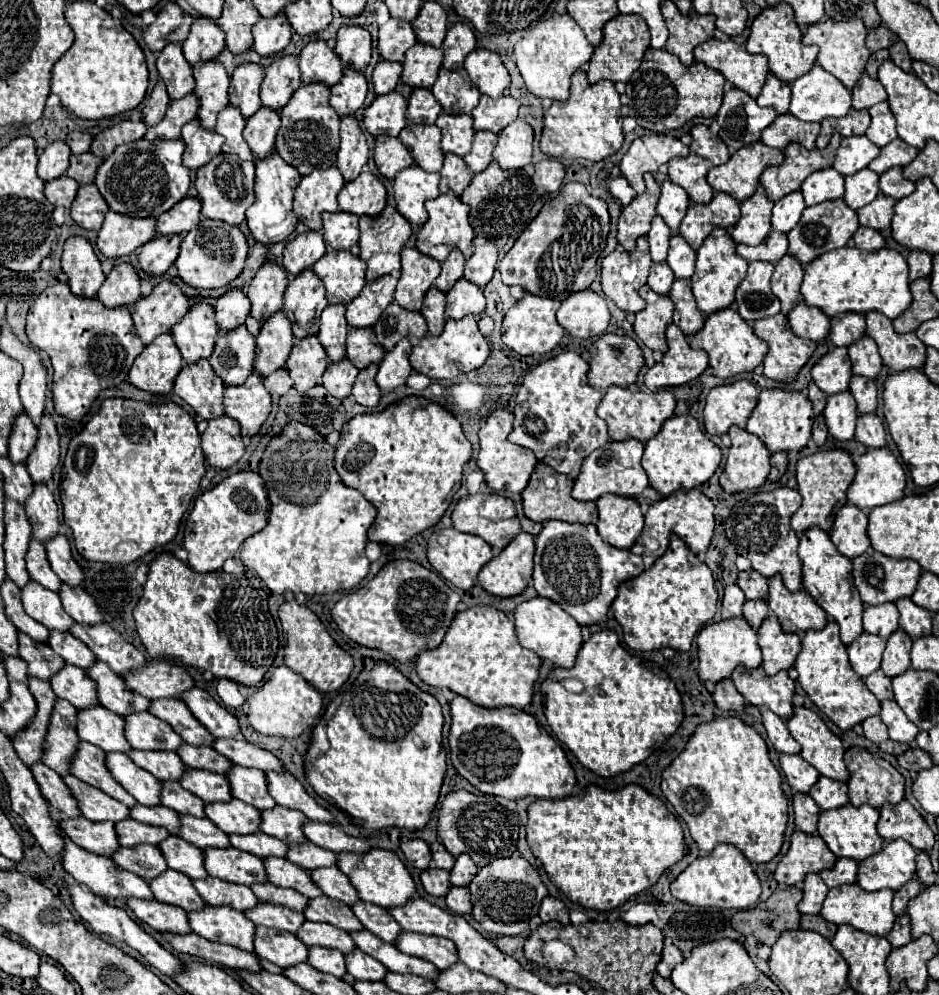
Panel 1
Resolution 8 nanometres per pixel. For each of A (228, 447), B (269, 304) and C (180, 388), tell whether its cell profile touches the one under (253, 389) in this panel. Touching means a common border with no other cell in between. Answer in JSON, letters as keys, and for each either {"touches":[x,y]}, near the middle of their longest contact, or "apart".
{"A":{"touches":[236,421]},"B":"apart","C":{"touches":[222,399]}}

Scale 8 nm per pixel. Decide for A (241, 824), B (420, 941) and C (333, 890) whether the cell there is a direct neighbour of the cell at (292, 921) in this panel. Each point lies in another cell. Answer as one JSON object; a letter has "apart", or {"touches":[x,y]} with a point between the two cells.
{"A":"apart","B":"apart","C":"apart"}

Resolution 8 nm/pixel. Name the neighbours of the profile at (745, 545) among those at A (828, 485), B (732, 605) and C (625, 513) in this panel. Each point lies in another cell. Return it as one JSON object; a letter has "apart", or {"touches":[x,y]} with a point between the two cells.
{"A":{"touches":[794,512]},"B":"apart","C":"apart"}

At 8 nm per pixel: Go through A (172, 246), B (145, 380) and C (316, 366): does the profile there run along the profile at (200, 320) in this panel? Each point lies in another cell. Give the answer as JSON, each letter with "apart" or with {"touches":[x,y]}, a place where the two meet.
{"A":"apart","B":{"touches":[177,347]},"C":"apart"}

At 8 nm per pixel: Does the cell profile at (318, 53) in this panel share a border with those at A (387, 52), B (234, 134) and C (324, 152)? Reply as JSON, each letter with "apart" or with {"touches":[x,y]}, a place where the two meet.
{"A":"apart","B":"apart","C":{"touches":[317,81]}}

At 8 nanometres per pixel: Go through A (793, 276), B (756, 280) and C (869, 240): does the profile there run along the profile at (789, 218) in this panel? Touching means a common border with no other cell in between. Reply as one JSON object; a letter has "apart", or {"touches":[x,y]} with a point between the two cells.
{"A":"apart","B":"apart","C":"apart"}

